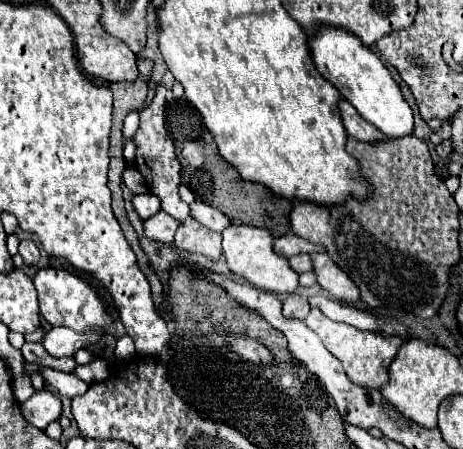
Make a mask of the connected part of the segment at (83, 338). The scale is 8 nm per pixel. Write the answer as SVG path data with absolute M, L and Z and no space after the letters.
M49 328L45 336L45 350L53 358L65 358L73 356L79 348L85 348L93 342L97 342L101 332L87 332L87 334L77 334L67 328Z

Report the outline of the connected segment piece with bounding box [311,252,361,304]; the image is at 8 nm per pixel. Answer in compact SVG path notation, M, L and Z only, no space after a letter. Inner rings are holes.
M327 252L311 254L311 258L315 264L315 274L317 274L319 286L325 288L333 298L337 298L341 302L349 302L349 304L357 302L361 298L355 282L351 282L351 278L347 274L343 274L343 270L339 266L335 266L335 262L331 262L331 258L327 258Z

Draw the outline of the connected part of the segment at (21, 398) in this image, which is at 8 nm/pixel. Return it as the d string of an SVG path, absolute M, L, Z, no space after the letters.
M17 378L17 380L13 380L13 394L15 394L15 400L17 400L19 404L25 402L27 398L31 398L31 396L33 396L33 388L31 388L29 380L27 380L27 378Z

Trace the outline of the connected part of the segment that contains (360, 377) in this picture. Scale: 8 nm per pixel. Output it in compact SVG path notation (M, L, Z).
M311 310L305 318L305 324L321 338L327 350L343 364L351 382L365 388L383 388L389 382L389 364L393 362L403 338L383 338L383 334L371 334L367 330L359 330L355 326L347 326L345 322L333 322L321 310Z

